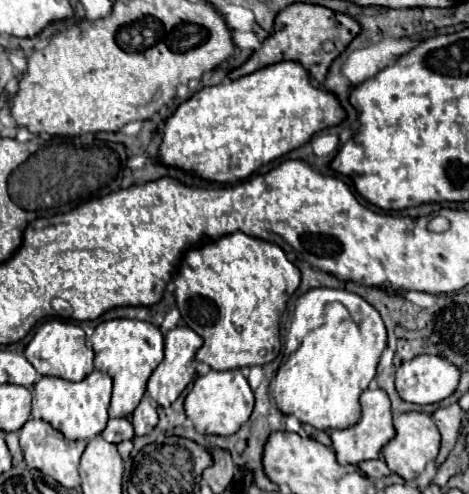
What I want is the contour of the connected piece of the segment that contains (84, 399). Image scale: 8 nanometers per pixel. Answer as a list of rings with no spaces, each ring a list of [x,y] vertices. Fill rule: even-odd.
[[[92,371],[78,383],[64,381],[60,377],[42,377],[34,385],[32,417],[50,423],[66,439],[86,439],[88,441],[106,427],[110,393],[112,393],[112,379],[102,371]]]

